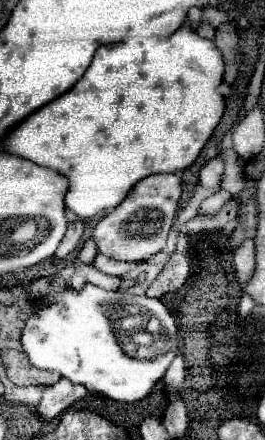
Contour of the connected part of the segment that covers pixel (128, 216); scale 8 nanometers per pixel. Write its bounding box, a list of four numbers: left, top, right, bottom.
[92,175,182,263]

